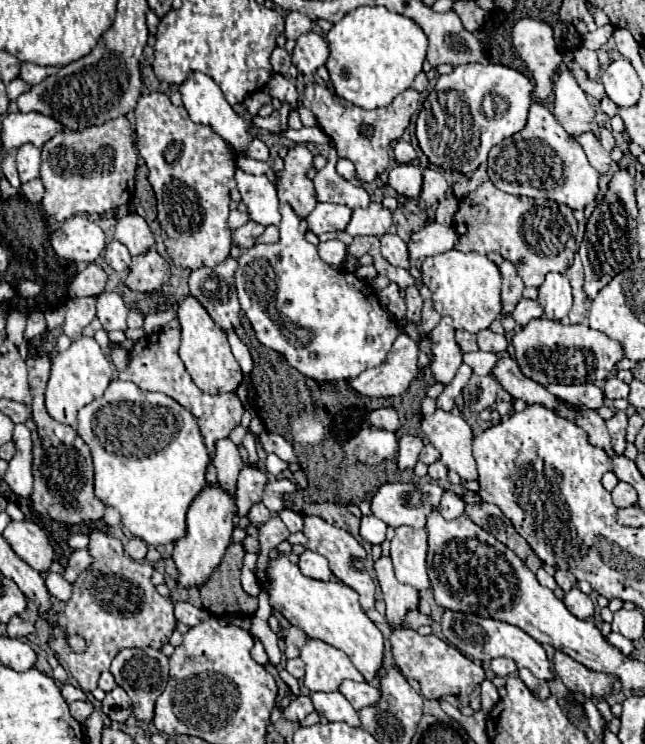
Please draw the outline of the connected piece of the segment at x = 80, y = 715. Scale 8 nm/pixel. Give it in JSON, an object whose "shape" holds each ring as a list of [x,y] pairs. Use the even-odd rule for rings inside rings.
{"shape":[[[82,700],[70,702],[70,714],[72,714],[80,724],[86,722],[92,712],[94,712],[94,706],[92,706],[90,702],[82,702]]]}

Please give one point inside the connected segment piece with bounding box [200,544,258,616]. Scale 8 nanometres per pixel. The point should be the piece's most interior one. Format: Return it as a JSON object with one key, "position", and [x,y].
{"position":[222,594]}

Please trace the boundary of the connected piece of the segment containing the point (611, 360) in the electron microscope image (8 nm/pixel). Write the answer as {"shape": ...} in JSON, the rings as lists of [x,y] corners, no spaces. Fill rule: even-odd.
{"shape":[[[536,318],[534,322],[528,322],[514,338],[512,338],[512,346],[516,350],[516,362],[520,366],[520,370],[532,378],[534,382],[546,386],[552,382],[558,384],[580,384],[580,382],[602,382],[610,376],[612,370],[616,370],[616,364],[624,358],[624,350],[622,346],[608,338],[606,334],[588,328],[588,324],[576,324],[576,326],[564,326],[560,322],[552,322],[548,318]]]}

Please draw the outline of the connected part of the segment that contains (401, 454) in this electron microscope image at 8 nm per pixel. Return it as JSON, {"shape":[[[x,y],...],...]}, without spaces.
{"shape":[[[404,434],[404,436],[398,440],[398,466],[400,466],[402,470],[414,468],[422,446],[424,446],[424,444],[422,444],[422,438],[412,436],[412,434]]]}

